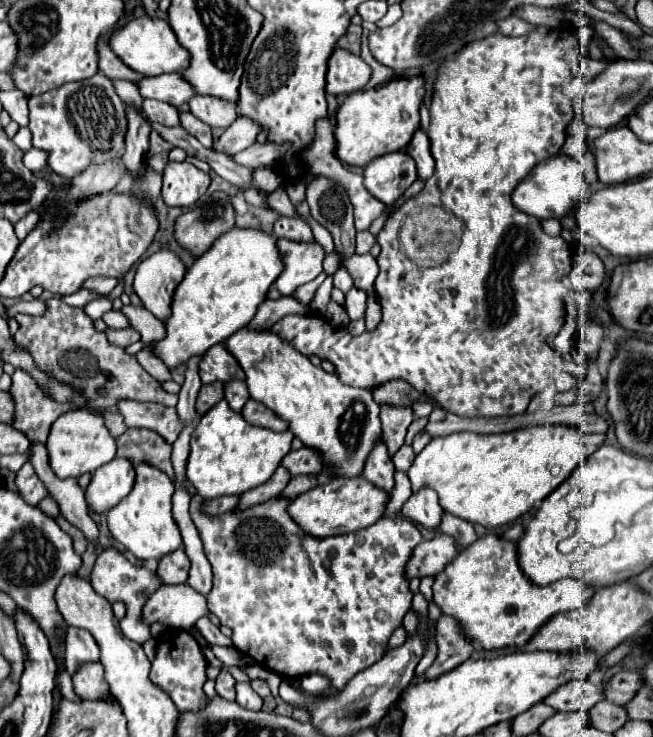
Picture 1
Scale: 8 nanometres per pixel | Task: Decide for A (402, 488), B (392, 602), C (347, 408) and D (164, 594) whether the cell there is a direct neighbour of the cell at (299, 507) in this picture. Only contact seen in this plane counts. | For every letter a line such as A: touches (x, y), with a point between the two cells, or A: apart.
A: touches (387, 505)
B: touches (328, 535)
C: touches (347, 476)
D: apart

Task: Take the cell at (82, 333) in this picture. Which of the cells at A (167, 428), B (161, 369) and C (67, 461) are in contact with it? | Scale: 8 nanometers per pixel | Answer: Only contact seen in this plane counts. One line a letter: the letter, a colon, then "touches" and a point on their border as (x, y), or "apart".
A: touches (137, 401)
B: touches (146, 369)
C: touches (107, 427)

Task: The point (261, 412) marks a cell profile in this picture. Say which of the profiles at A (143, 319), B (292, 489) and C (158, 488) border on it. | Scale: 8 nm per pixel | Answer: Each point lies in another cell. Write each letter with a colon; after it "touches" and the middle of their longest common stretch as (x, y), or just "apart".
A: apart
B: apart
C: apart

